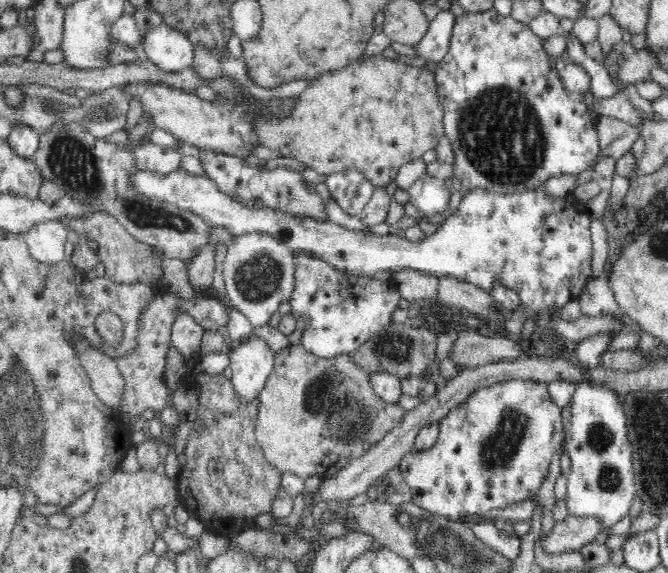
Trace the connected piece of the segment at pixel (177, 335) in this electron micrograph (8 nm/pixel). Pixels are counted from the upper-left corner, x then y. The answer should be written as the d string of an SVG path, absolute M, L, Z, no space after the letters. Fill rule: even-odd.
M176 310L171 331L171 343L183 356L196 356L200 352L200 342L205 332L185 310Z

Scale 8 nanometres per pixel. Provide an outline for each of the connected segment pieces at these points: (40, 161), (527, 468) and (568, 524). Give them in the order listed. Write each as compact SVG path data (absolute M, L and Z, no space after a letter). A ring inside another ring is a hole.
M54 121L46 133L39 135L39 147L33 160L44 181L57 186L62 194L89 202L96 211L113 216L134 238L155 246L167 258L184 262L198 256L200 248L208 242L212 225L192 211L134 191L128 174L136 167L135 156L122 145L109 142L106 137L95 137L86 130L74 121Z
M508 379L480 387L464 403L450 409L439 422L434 446L408 453L399 462L412 502L429 513L451 521L462 521L464 516L486 514L490 510L502 510L510 504L536 498L563 437L560 413L561 408L551 400L545 382Z
M569 514L566 520L554 523L547 540L541 538L538 546L550 554L578 551L584 545L593 545L602 528L603 524L596 517L576 517Z

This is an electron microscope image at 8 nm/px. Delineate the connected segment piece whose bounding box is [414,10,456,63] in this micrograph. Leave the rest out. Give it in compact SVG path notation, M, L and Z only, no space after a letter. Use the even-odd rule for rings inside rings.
M440 10L436 17L430 21L428 30L414 48L418 51L418 56L434 63L440 63L449 52L450 36L454 28L454 14Z

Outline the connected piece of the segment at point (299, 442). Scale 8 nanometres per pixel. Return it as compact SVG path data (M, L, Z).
M289 345L274 353L273 369L259 397L255 433L266 460L281 473L292 473L304 480L323 474L323 482L377 445L406 412L398 404L378 397L369 374L349 355L320 358L298 345Z

